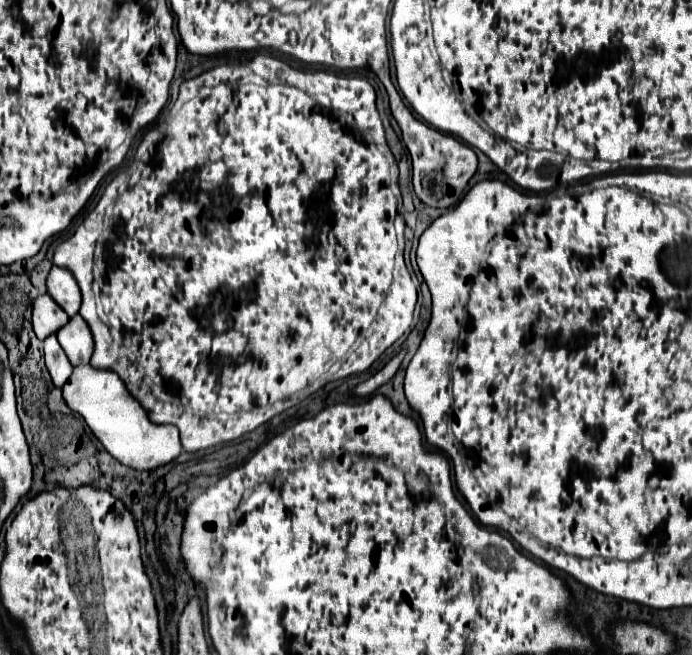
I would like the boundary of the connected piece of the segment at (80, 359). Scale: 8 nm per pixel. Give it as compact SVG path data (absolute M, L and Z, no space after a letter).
M77 314L57 332L59 344L73 366L87 364L93 354L93 336L87 322Z

